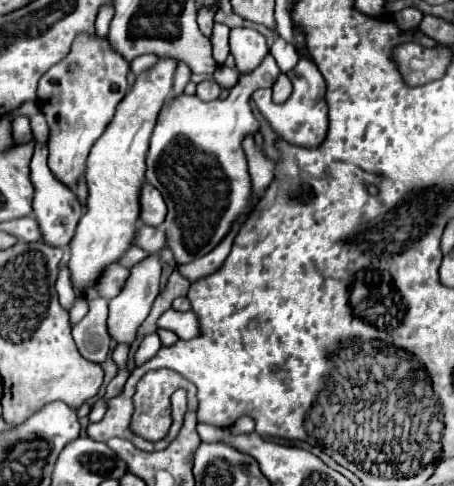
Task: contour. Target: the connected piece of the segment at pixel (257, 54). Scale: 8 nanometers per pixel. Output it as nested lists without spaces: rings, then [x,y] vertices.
[[[232,28],[230,52],[236,58],[236,68],[240,72],[250,72],[268,54],[268,44],[266,38],[254,28]]]

